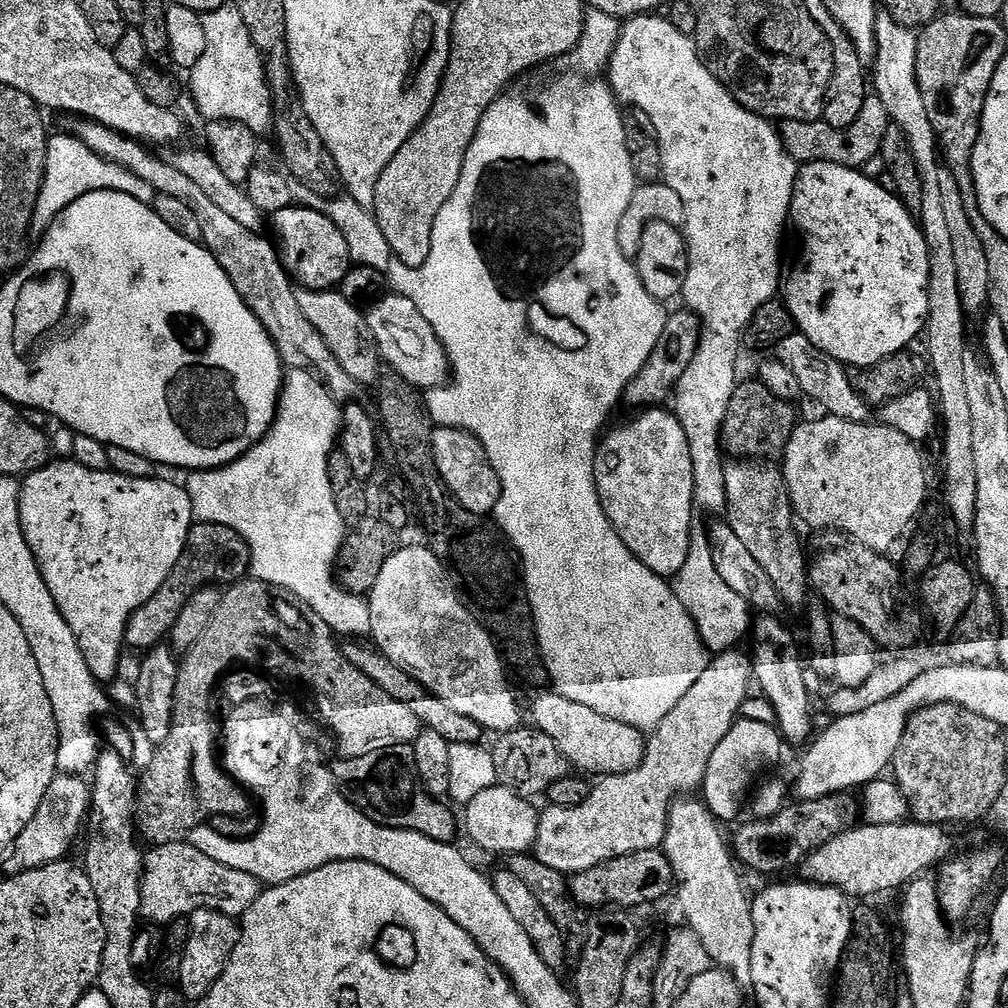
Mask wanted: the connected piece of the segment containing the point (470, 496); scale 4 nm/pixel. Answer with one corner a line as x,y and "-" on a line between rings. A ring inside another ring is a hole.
433,427
432,457
440,479
462,507
481,518
495,513
500,497
500,479
490,458
486,458
486,450
477,436
463,432
460,428

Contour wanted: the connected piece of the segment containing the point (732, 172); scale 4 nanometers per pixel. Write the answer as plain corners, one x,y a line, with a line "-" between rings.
645,14
643,16
633,16
620,29
620,37
616,43
616,48
612,52
612,57
608,60
606,69
606,79
608,85
612,88
612,93
616,96
621,105
628,108
637,108
646,114
650,114
650,122
654,122
654,130
658,130
658,142
662,150
662,166
664,167
663,183
671,186
674,194
682,198
682,206
686,213
686,223
682,229
688,241
688,273
682,293
682,300
685,300
687,311
693,312
700,319
700,326
703,331
700,333
700,345
698,354
694,354
694,362
686,369
686,374
676,383
674,393
674,415
678,422
682,422
682,430
686,430
686,442
690,442
690,462
694,462
694,498
695,507
704,512
723,513
727,509
726,502
726,474
724,466
725,457
722,455
722,433
724,431
724,419
726,410
730,406
730,398
734,394
738,383
736,377
736,363
740,360
740,340
745,339
748,324
754,318
758,306
766,302
777,299
779,290
782,288
782,272
780,276
780,243
784,240
784,227
787,229
790,224
790,213
792,210
792,195
796,185
796,173
798,165
796,161
790,158
790,154
784,149
784,143
780,140
779,131
763,116
756,116
752,112
747,112
745,108
735,100
735,98
722,87
710,74
710,70
700,61
700,55
696,49
696,41
693,37
686,34
678,34
674,26
660,14

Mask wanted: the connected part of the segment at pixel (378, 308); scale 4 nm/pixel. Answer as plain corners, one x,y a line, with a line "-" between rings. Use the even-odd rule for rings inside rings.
385,294
375,301
366,312
368,331
380,352
380,359
387,367
393,368
406,382
421,390
441,387
449,379
448,355
434,334
434,326
422,318
418,306
410,298

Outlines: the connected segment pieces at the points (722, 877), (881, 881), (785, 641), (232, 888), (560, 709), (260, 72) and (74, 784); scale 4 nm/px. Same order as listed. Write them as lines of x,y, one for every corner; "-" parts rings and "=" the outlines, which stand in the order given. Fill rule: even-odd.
677,799
668,811
668,829
662,851
674,866
680,908
688,919
685,920
687,927
702,938
702,946
706,946
706,954
710,954
713,965
729,972
741,988
748,990
752,986
750,954
754,950
752,900
744,893
741,869
719,827
721,825
703,799
=
905,822
878,826
861,823
855,828
846,830
826,846
811,852
804,857
802,865
803,879
808,882
823,882
835,886
849,898
872,898
883,892
903,889
914,880
944,863
953,855
952,836
947,827
939,824
922,824
=
760,614
755,617
750,628
750,640
756,643
753,648
750,648
752,674
755,687
770,702
770,706
774,706
775,727
781,737
785,741
793,740
794,743
803,745
813,735
812,700
814,696
806,690
804,677
806,664
805,661
800,661
801,645
800,648
796,645
791,630
779,620
780,618
776,614
=
190,842
157,844
147,849
144,858
140,914
156,926
171,925
173,920
187,918
203,908
240,918
254,906
261,891
261,882
254,874
230,870
230,866
206,858
=
540,690
535,695
532,700
531,723
542,734
554,738
554,742
560,747
562,754
566,754
573,769
589,777
599,778
626,774
642,762
646,736
641,729
626,726
626,722
618,722
614,718
606,718
606,714
590,710
590,706
570,702
570,698
561,696
555,690
=
234,6
223,7
213,12
205,12
203,17
206,30
206,54
202,54
202,58
198,58
198,62
190,69
192,100
196,103
197,110
204,115
205,121
237,120
245,124
251,132
263,134
264,131
269,131
272,128
272,93
268,91
264,61
260,58
260,51
250,42
240,11
-
228,56
233,56
236,60
245,60
228,72
=
57,774
50,790
46,790
46,798
42,798
42,806
38,806
38,814
34,814
34,818
26,822
26,830
18,834
18,838
3,857
3,860
5,859
3,875
17,876
65,859
76,840
76,835
80,832
80,827
83,824
85,827
89,819
91,803
90,784
85,777

